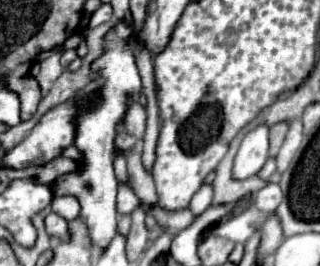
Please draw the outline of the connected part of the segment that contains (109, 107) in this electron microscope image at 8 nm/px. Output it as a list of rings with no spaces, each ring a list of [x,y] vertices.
[[[118,23],[114,31],[106,37],[106,51],[104,55],[94,61],[92,69],[98,71],[98,79],[94,81],[102,93],[102,103],[82,115],[78,121],[76,141],[74,145],[84,153],[82,169],[76,173],[66,173],[54,181],[56,195],[74,195],[82,205],[82,215],[86,217],[86,225],[90,229],[90,237],[98,249],[106,249],[116,233],[116,189],[118,179],[112,169],[114,159],[114,137],[116,125],[124,119],[126,99],[134,91],[142,89],[142,81],[138,75],[138,67],[134,61],[134,51],[126,41],[130,37],[130,27],[126,23]]]

